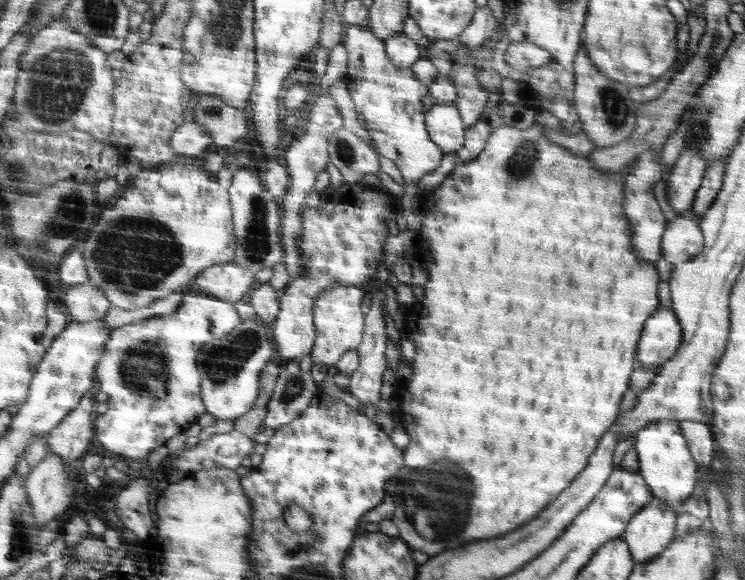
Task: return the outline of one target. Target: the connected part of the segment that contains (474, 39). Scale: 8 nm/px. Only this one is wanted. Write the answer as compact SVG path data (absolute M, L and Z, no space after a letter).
M486 4L476 9L475 18L472 18L468 29L459 35L458 42L470 51L475 51L492 38L496 28L496 18L493 16L492 9Z

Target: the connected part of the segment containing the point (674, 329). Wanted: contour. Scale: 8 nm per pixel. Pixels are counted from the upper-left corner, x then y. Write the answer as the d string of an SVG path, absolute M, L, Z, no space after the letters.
M661 307L643 326L643 334L639 338L638 366L660 368L675 356L682 340L683 327L675 311Z

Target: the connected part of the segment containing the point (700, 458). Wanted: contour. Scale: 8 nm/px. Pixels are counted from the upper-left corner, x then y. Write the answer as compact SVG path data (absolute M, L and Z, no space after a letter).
M680 421L680 430L690 444L691 454L699 465L710 465L715 454L715 439L709 424L698 421Z

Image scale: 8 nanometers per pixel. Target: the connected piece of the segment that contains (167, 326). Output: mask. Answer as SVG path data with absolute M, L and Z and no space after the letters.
M186 292L184 306L168 316L154 316L113 330L106 352L96 372L100 390L108 393L109 410L96 420L97 439L117 458L145 459L152 450L166 446L170 438L192 428L202 414L208 412L204 402L203 376L198 366L198 354L204 343L218 340L240 324L232 302L206 292Z

